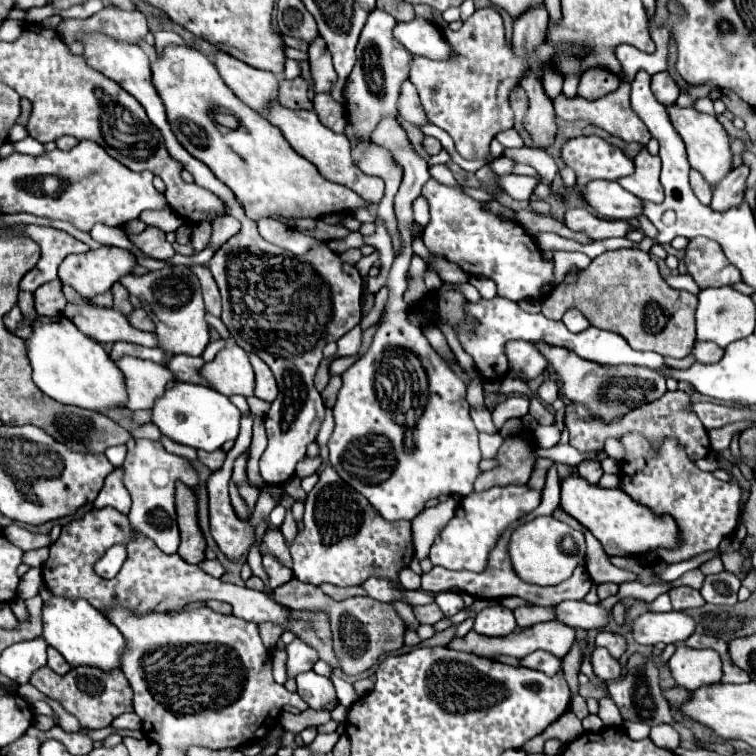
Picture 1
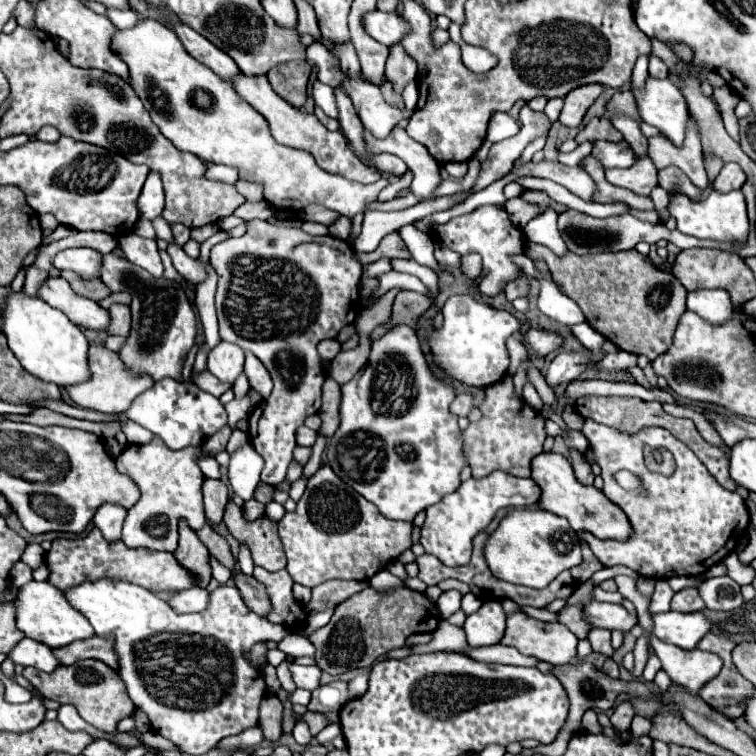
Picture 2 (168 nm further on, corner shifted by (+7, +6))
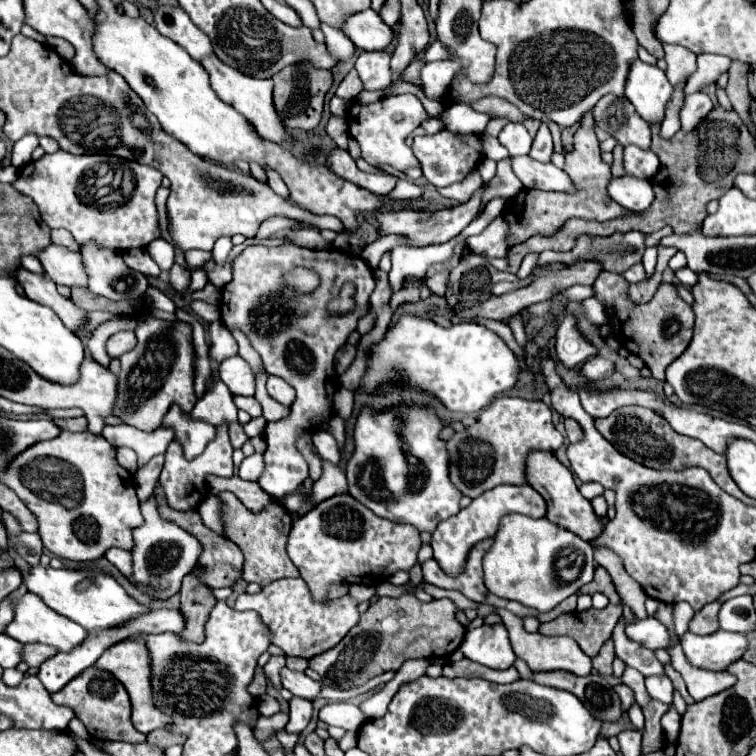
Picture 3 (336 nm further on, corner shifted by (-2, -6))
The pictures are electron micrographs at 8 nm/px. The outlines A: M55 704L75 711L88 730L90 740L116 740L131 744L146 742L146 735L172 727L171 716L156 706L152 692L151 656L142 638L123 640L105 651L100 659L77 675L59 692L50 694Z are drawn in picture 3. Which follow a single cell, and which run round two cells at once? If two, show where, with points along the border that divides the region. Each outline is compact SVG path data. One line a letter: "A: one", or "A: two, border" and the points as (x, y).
A: two, border (93, 666), (107, 669), (126, 689), (131, 704), (130, 722), (145, 735)

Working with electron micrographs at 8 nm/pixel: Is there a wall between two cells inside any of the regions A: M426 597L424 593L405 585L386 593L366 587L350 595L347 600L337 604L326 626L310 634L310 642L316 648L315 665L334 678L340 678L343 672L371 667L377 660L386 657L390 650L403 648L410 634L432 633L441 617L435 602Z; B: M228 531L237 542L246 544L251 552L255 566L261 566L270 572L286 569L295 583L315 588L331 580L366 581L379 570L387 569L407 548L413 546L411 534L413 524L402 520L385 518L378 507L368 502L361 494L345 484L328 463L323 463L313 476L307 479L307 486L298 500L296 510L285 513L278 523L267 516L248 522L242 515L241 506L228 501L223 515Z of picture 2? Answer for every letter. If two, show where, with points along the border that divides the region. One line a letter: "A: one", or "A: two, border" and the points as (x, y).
A: one
B: two, border (277, 523), (278, 535), (286, 558), (285, 568)

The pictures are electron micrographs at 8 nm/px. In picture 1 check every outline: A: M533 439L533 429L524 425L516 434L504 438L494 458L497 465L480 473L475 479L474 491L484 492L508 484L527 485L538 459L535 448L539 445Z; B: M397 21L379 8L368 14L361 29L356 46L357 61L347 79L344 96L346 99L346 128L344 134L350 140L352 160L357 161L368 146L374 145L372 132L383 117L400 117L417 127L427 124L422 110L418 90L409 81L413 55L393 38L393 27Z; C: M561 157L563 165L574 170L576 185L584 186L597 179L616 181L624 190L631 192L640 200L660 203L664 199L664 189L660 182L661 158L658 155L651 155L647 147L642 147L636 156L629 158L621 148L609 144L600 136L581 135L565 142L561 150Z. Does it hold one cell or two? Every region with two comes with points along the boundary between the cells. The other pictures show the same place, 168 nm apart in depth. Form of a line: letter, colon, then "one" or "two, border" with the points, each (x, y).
A: one
B: two, border (407, 80), (400, 85), (399, 89), (396, 103), (399, 115)
C: two, border (632, 158), (634, 170), (628, 175), (621, 176), (615, 180)

